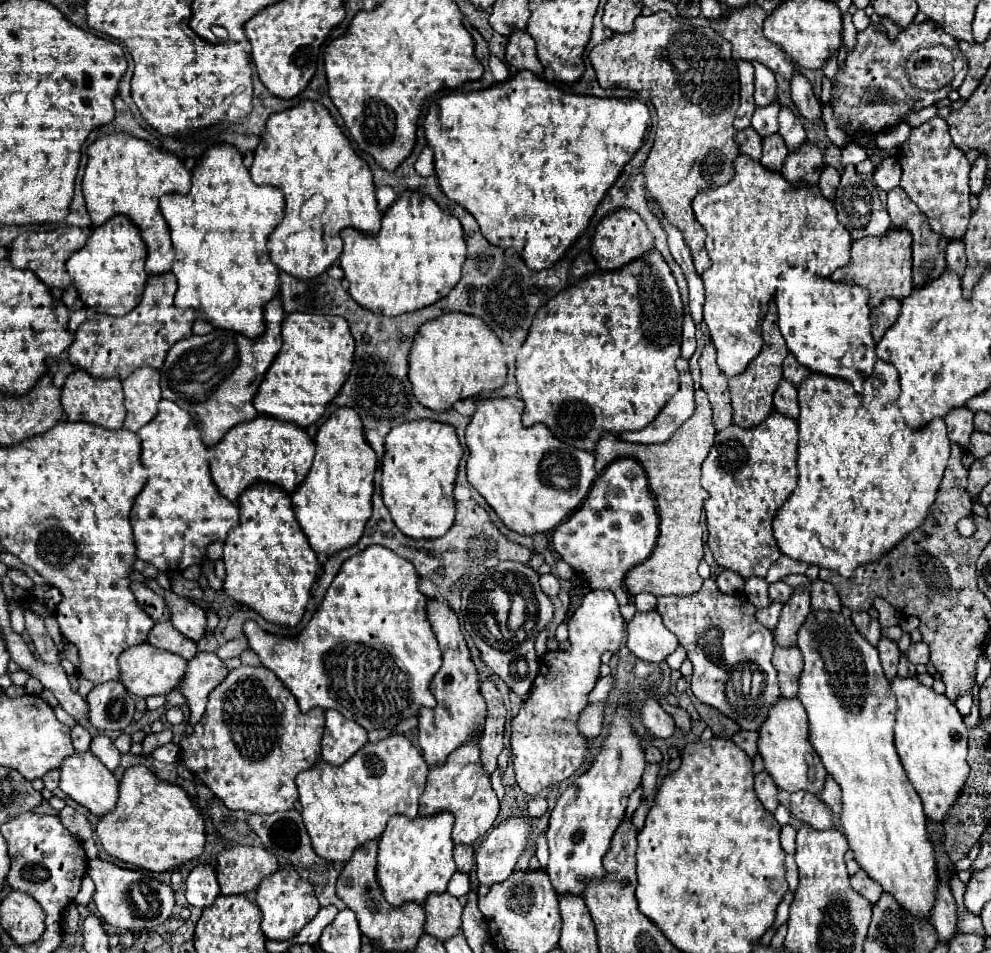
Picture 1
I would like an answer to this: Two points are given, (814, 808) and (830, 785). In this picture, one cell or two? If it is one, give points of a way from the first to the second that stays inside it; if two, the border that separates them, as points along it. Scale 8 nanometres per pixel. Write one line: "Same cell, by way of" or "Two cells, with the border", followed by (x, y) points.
Two cells, with the border (819, 794), (820, 799), (824, 803), (826, 803), (826, 805), (829, 805), (832, 808), (835, 826)

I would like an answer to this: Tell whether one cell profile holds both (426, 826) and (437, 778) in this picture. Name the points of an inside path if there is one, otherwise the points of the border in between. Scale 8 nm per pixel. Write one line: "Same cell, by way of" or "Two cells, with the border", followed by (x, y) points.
Two cells, with the border (418, 816), (425, 817), (446, 811), (454, 814), (455, 823), (452, 839), (455, 844)

